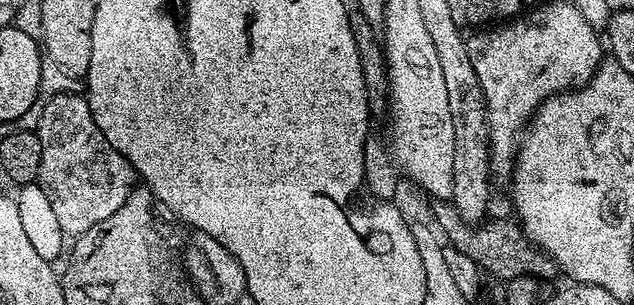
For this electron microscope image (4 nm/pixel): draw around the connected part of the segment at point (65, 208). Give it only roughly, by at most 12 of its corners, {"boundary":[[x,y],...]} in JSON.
{"boundary":[[83,95],[39,105],[36,180],[65,237],[133,190]]}

